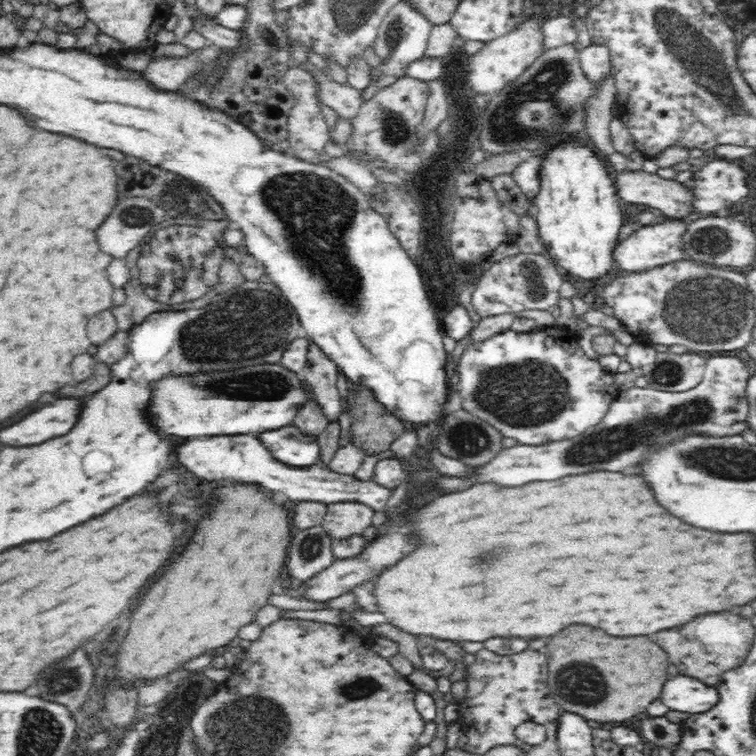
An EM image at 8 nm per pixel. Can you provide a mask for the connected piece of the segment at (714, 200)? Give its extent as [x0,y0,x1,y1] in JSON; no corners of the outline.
[685,157,752,212]

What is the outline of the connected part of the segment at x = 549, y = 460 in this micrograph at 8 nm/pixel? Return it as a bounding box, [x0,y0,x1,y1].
[480,358,752,486]

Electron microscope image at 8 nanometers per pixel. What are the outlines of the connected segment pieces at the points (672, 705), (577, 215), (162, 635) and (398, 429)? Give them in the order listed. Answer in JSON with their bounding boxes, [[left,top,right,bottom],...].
[[662,675,720,715],[535,141,628,286],[114,484,288,690],[351,388,405,456]]

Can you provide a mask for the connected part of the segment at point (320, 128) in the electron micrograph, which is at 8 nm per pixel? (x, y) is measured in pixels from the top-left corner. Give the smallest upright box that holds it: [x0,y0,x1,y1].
[285,68,330,162]

